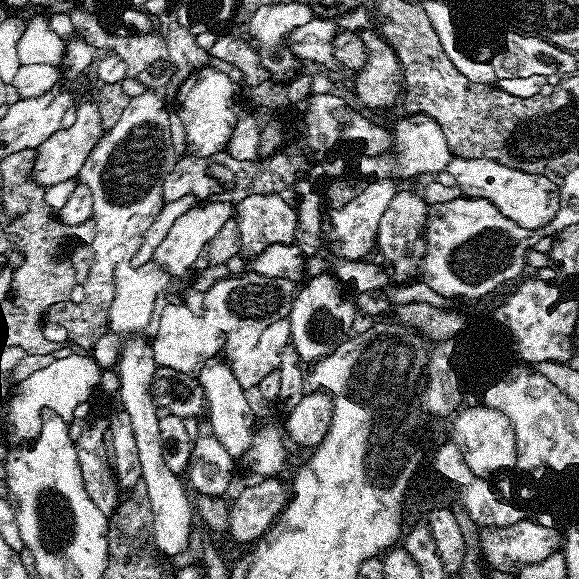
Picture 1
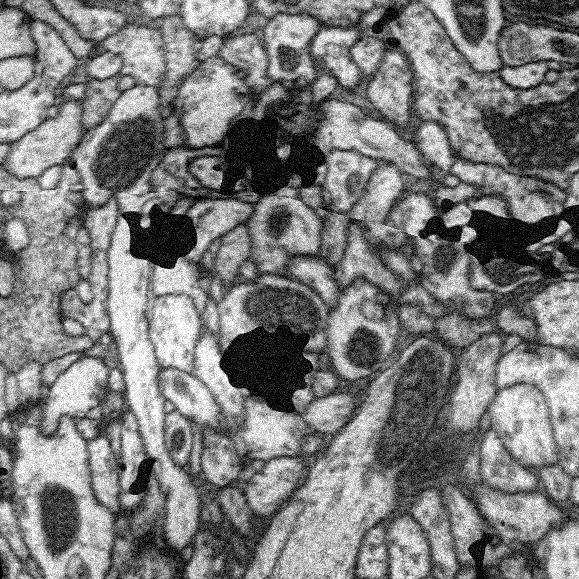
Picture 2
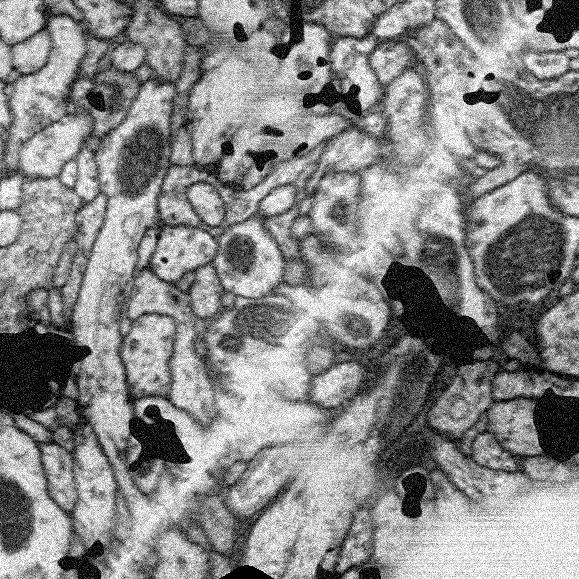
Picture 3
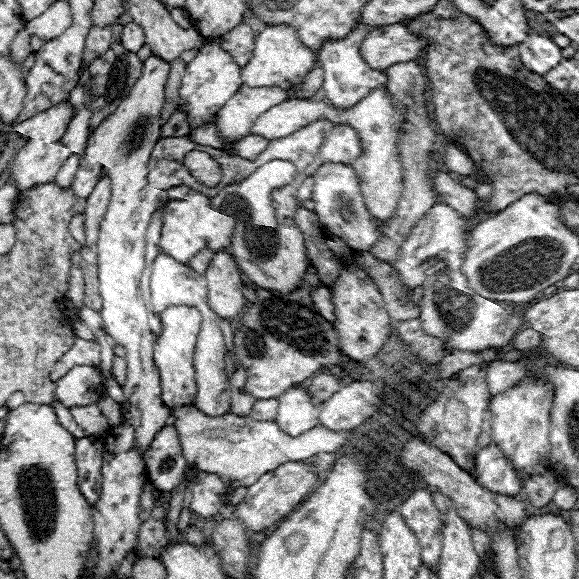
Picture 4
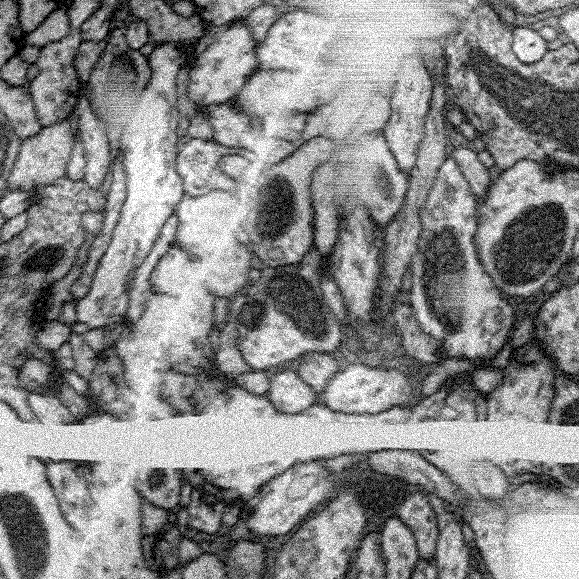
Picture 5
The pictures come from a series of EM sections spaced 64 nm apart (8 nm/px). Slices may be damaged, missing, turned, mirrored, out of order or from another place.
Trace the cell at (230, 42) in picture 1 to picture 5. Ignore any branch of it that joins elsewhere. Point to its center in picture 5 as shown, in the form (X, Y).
(260, 19)

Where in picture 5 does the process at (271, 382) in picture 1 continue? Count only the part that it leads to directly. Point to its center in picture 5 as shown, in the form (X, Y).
(256, 381)

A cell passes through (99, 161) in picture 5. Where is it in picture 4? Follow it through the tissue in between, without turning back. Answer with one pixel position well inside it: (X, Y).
(76, 135)

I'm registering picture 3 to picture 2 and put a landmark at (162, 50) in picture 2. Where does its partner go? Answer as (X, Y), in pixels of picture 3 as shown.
(181, 46)

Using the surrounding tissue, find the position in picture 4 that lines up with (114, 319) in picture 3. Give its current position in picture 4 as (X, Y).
(142, 317)

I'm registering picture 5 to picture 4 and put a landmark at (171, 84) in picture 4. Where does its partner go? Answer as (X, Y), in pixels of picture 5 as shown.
(179, 79)

